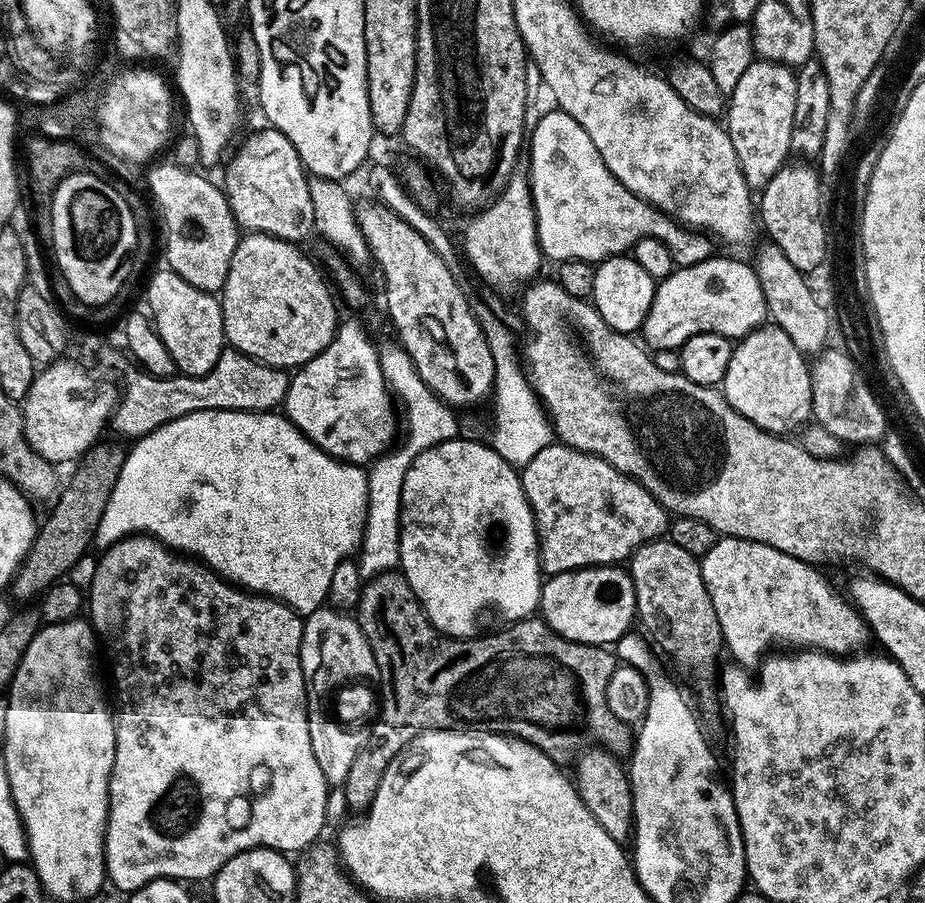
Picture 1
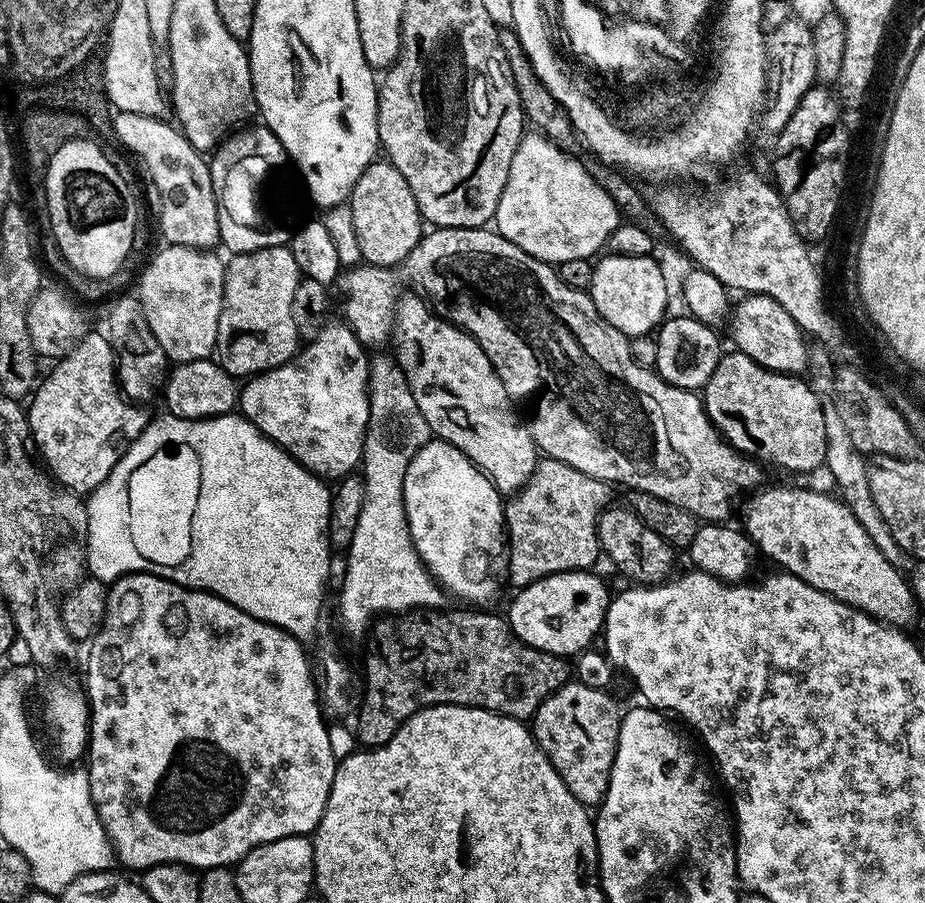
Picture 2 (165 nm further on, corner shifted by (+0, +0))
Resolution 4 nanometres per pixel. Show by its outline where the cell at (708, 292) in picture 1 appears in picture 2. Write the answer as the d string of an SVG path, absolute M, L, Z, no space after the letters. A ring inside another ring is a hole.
M748 294L741 300L744 301L737 308L735 305L730 316L735 347L763 368L789 374L803 373L803 368L807 369L810 364L810 344L791 314L769 296Z

